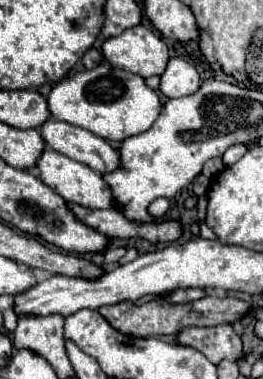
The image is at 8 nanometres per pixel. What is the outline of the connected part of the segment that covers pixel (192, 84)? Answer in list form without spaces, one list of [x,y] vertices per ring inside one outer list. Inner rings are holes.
[[[170,58],[164,74],[160,76],[160,92],[168,98],[190,96],[200,88],[202,80],[198,70],[182,58]]]

